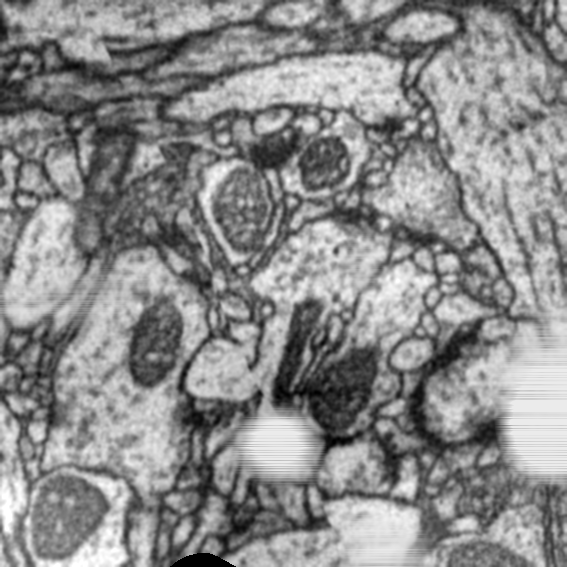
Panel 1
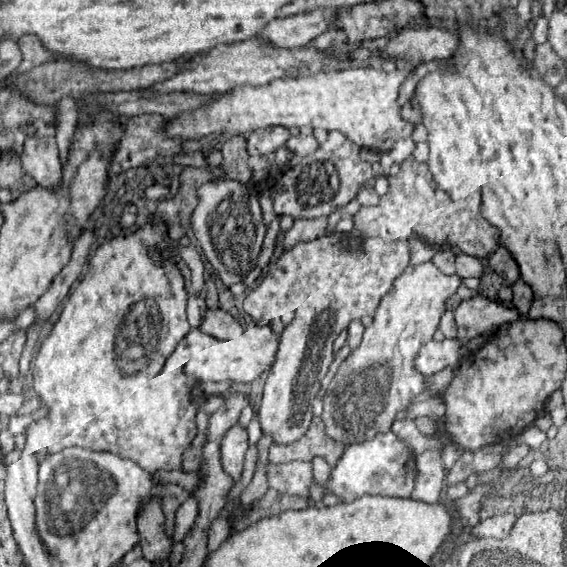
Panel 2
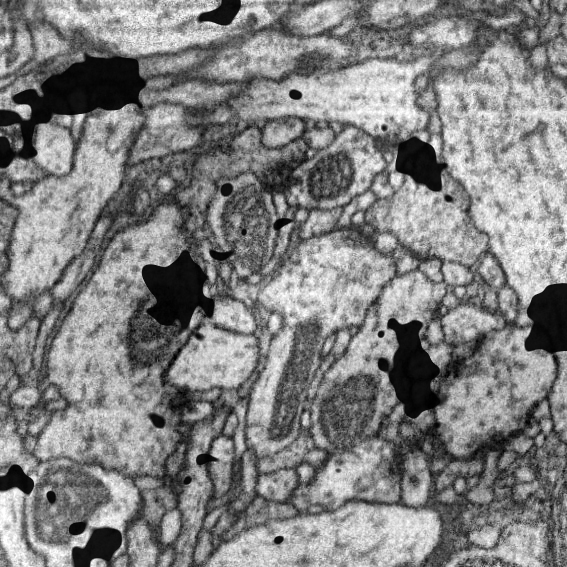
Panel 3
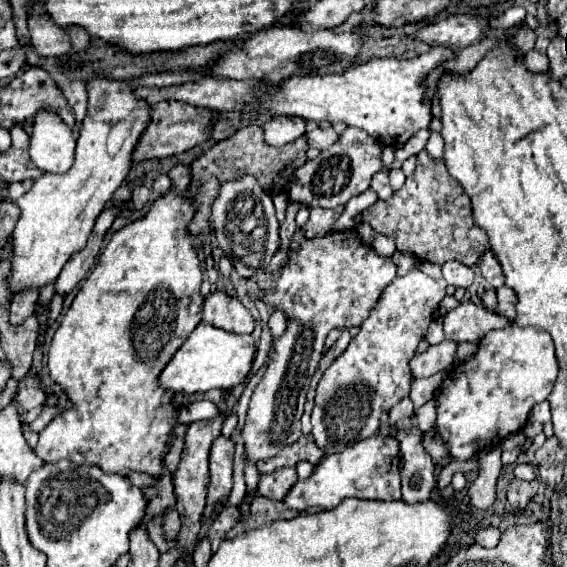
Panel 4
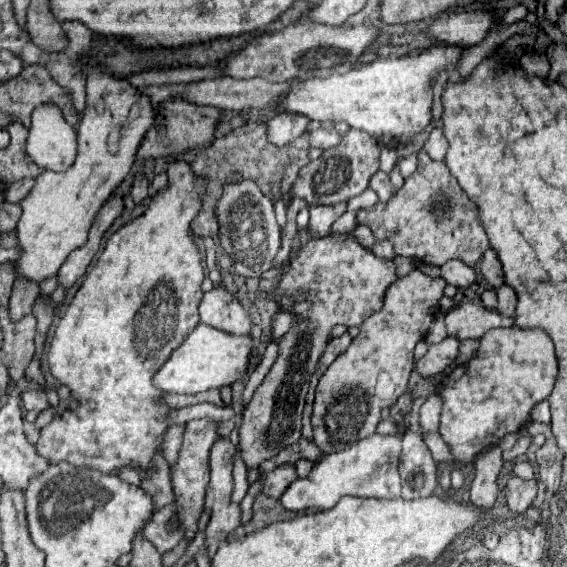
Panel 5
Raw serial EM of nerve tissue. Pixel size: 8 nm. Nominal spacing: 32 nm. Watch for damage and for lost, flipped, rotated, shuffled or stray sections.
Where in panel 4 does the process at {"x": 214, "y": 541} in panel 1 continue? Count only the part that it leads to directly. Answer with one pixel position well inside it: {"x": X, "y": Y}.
{"x": 201, "y": 558}

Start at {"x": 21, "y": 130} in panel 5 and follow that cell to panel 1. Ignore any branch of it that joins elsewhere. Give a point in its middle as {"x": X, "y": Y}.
{"x": 32, "y": 178}

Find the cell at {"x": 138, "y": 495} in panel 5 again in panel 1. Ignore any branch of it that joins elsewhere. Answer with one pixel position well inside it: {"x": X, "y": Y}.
{"x": 78, "y": 551}

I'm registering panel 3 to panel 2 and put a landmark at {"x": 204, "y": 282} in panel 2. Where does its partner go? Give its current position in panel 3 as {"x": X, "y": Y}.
{"x": 218, "y": 274}

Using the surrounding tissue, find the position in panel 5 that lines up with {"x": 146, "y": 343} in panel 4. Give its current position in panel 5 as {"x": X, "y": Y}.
{"x": 146, "y": 343}

